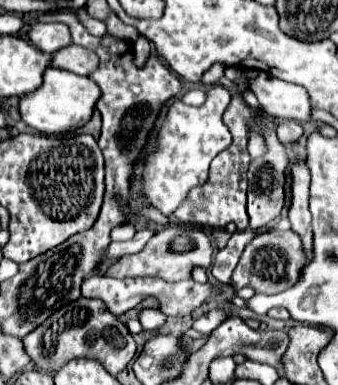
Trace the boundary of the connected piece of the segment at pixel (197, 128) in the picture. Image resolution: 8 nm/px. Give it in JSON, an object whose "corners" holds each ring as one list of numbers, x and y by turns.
{"corners":[[217,85,207,89,207,99,199,107,183,105,181,101,169,105,163,125,159,129,157,147,143,159,143,197,163,215,169,217,185,199,191,187,205,183,211,159,229,147,231,133,221,121,221,115,227,109,229,101,229,91]]}

